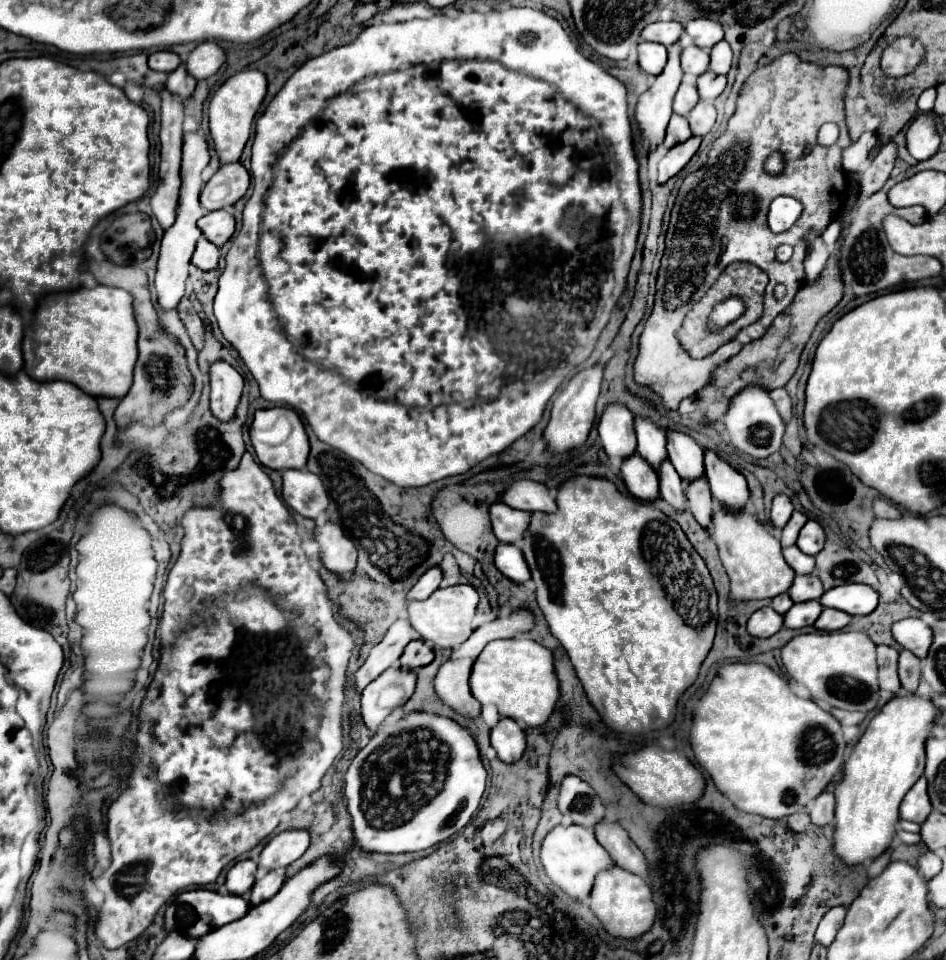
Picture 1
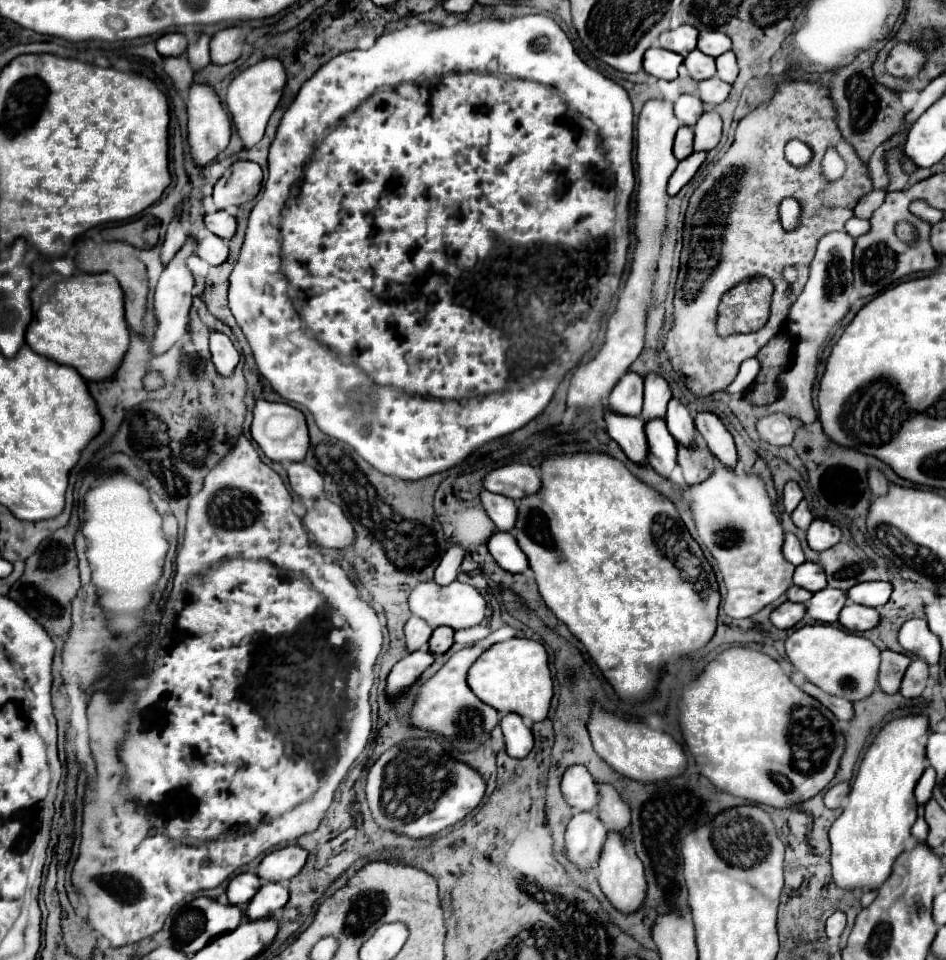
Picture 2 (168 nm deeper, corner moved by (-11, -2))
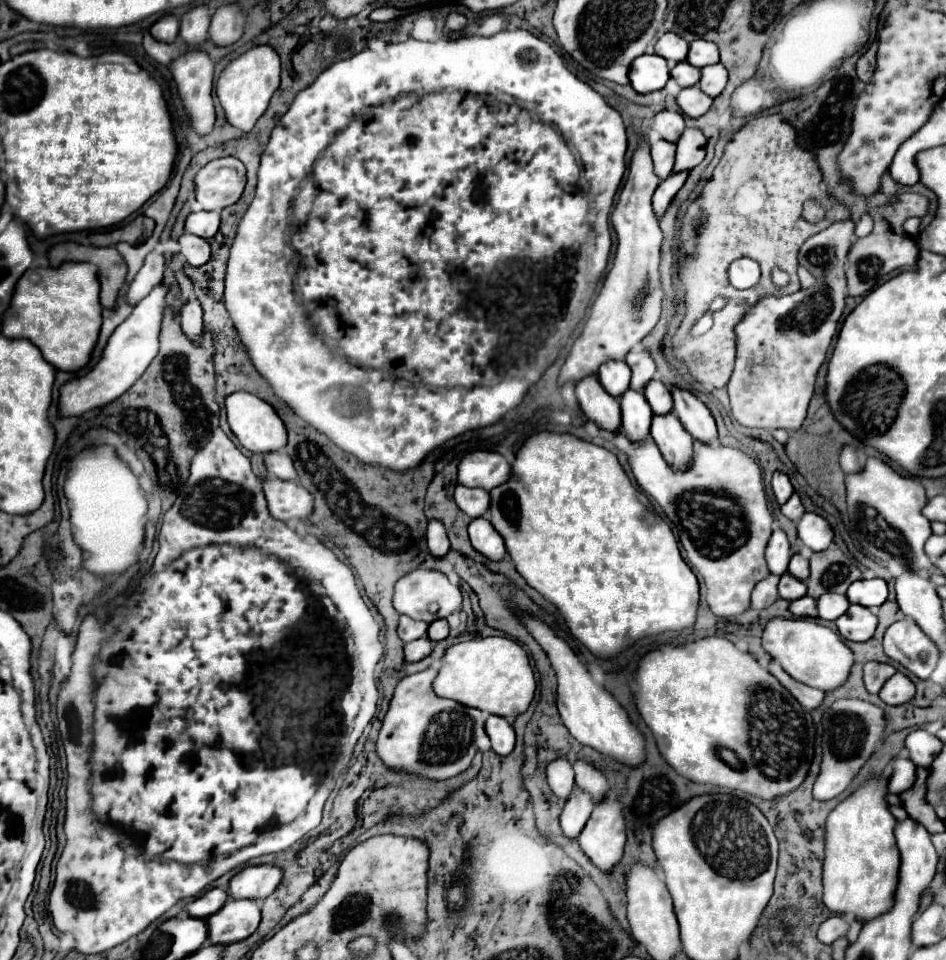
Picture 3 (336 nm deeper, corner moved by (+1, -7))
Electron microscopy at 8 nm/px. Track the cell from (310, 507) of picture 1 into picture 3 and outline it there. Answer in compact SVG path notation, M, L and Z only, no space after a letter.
M279 451L265 453L265 467L267 467L267 473L277 479L289 479L289 481L297 479L295 467L293 467L289 455L285 455L285 453L279 453Z

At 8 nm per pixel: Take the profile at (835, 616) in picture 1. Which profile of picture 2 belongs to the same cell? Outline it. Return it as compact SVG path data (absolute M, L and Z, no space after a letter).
M847 604L839 614L839 624L851 632L863 632L879 622L879 612L875 608Z

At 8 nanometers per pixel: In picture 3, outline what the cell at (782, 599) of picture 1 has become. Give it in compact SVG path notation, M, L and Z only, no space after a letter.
M783 573L781 575L781 581L779 581L779 595L783 599L789 599L789 601L795 601L803 595L807 595L807 587L801 579L793 577L791 573Z

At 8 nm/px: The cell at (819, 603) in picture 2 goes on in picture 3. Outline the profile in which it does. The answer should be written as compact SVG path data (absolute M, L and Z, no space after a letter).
M821 595L821 599L817 599L819 617L829 619L829 621L835 621L837 617L841 617L841 613L849 609L849 605L851 603L847 595Z

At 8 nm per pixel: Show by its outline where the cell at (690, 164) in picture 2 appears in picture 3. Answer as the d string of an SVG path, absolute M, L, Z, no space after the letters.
M687 173L669 175L669 179L665 179L665 181L657 187L657 191L655 191L655 195L653 195L653 211L655 211L657 217L663 217L665 209L669 207L669 203L671 203L673 197L677 195L677 191L683 187L685 179L687 179Z

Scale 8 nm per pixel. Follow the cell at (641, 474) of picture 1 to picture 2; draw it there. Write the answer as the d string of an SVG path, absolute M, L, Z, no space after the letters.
M607 410L605 420L609 424L609 436L623 448L625 456L633 464L645 466L649 442L645 438L645 424L641 422L641 418L625 418L619 414L609 414Z

